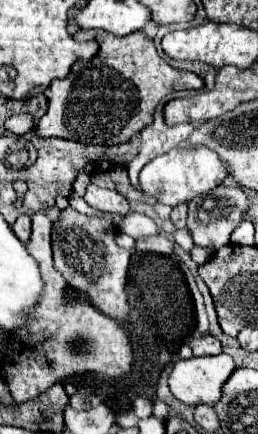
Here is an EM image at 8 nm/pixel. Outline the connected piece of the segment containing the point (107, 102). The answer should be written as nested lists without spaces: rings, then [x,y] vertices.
[[[81,30],[75,38],[97,40],[101,48],[91,60],[75,62],[67,78],[53,80],[47,88],[49,108],[37,124],[37,134],[43,138],[55,136],[101,146],[125,144],[153,122],[155,108],[167,94],[205,86],[203,78],[197,74],[169,66],[155,50],[153,40],[143,32],[119,38],[103,30]]]

